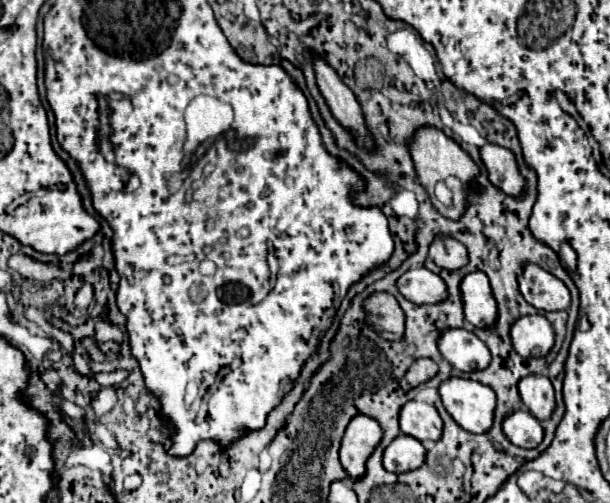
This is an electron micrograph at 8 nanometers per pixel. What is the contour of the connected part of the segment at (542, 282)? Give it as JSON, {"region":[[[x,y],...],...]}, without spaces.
{"region":[[[526,264],[520,276],[520,292],[528,304],[538,310],[566,310],[570,306],[570,290],[554,274],[536,264]]]}

